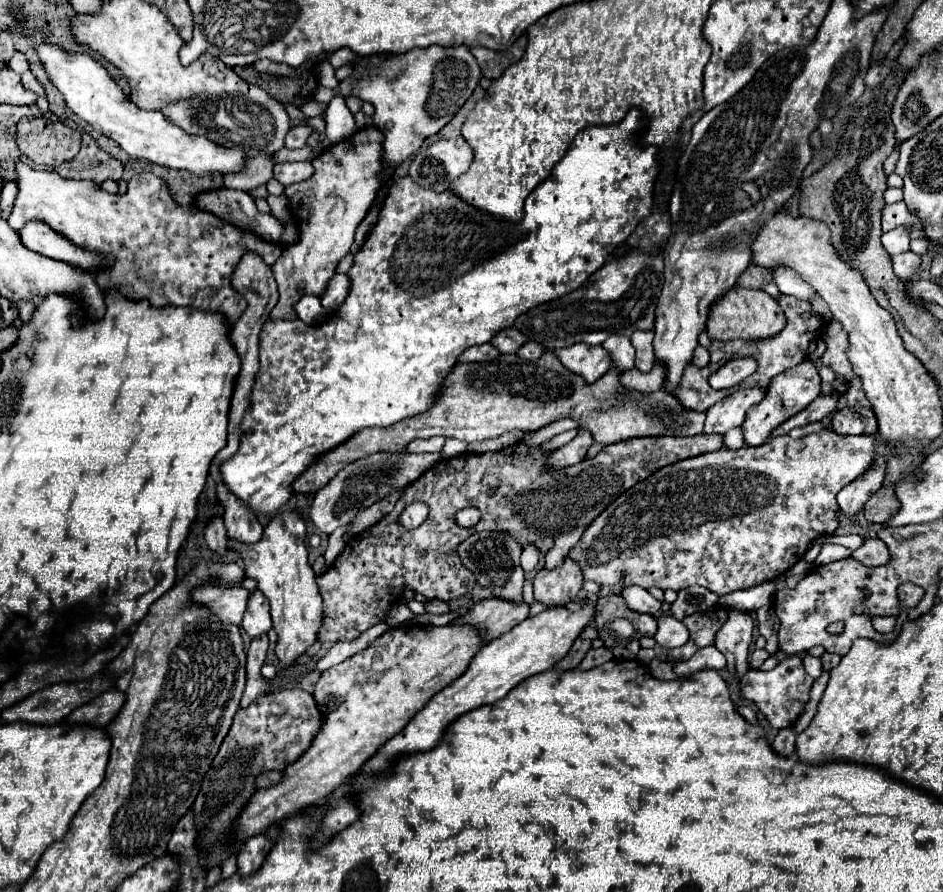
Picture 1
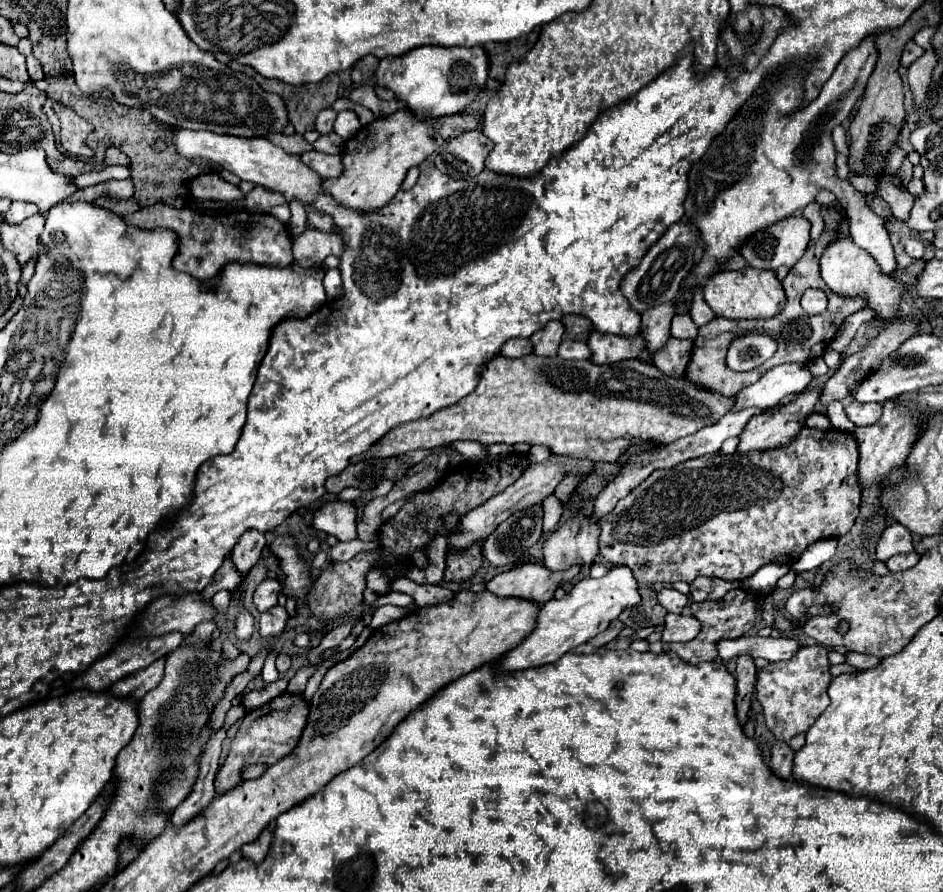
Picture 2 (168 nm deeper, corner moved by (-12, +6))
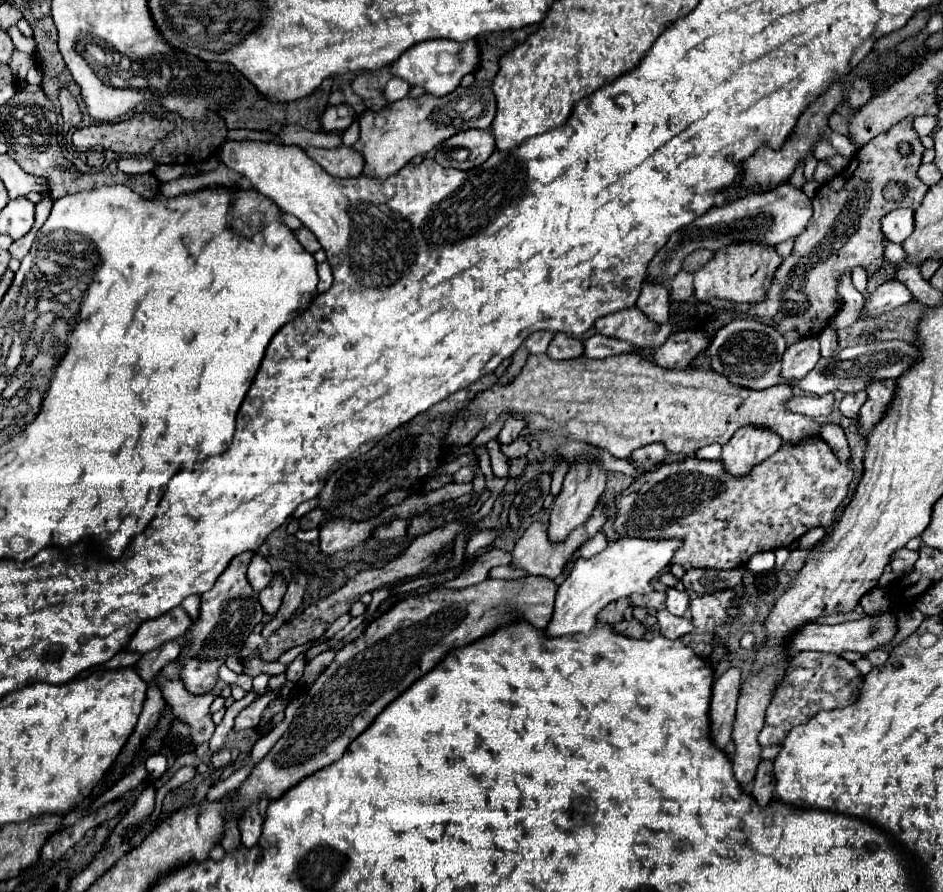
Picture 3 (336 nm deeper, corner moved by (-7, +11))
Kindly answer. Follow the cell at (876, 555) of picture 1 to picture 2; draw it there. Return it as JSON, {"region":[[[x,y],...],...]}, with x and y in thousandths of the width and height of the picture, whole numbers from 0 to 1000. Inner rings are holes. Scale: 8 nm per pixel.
{"region":[[[971,618],[952,620],[952,622],[948,622],[948,624],[944,624],[944,627],[940,629],[940,636],[942,636],[944,640],[957,640],[957,638],[969,636],[969,633],[973,631],[973,627],[976,627],[976,622],[973,622]]]}

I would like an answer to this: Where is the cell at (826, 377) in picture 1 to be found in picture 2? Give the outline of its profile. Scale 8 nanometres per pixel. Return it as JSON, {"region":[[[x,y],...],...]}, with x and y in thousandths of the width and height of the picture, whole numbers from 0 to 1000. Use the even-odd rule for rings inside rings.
{"region":[[[920,346],[910,349],[910,351],[903,351],[903,353],[901,353],[893,364],[891,364],[887,378],[884,378],[882,385],[880,385],[880,391],[889,393],[893,400],[897,400],[897,391],[899,391],[901,382],[906,380],[910,367],[916,364],[918,360],[923,360],[923,358],[925,358],[925,349],[920,349]]]}

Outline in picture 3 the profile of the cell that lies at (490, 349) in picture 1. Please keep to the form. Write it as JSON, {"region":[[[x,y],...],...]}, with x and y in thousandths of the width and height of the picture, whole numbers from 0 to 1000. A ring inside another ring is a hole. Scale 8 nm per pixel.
{"region":[[[567,372],[567,374],[563,374],[563,379],[559,379],[557,388],[561,390],[563,397],[574,397],[574,395],[580,395],[582,383],[586,379],[589,379],[586,372]]]}

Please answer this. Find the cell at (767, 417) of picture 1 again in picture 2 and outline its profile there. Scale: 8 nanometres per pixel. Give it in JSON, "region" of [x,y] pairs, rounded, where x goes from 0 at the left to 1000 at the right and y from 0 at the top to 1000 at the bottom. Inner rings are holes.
{"region":[[[857,432],[853,438],[844,441],[844,445],[834,452],[834,454],[823,454],[823,456],[817,456],[812,459],[808,465],[800,465],[793,476],[789,479],[787,488],[785,488],[785,499],[783,499],[783,506],[785,508],[793,508],[793,506],[810,506],[810,503],[821,503],[821,501],[829,501],[834,499],[853,476],[853,470],[855,465],[859,465],[863,461],[863,454],[867,452],[872,443],[872,436],[870,434],[863,434],[863,432]]]}

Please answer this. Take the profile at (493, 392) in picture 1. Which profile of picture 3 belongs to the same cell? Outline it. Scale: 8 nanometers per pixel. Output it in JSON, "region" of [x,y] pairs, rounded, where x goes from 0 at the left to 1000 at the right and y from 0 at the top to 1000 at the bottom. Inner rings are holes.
{"region":[[[563,397],[552,419],[538,433],[525,430],[523,435],[506,442],[504,448],[487,464],[487,469],[514,469],[514,478],[521,478],[527,466],[540,460],[544,466],[552,464],[559,478],[574,491],[574,504],[584,509],[589,500],[601,493],[614,493],[639,504],[646,504],[654,513],[667,513],[671,504],[686,498],[703,498],[709,507],[720,511],[737,511],[737,507],[750,498],[771,498],[775,489],[788,478],[805,478],[828,489],[830,498],[847,498],[854,491],[869,489],[869,473],[858,466],[839,462],[835,451],[841,446],[837,433],[820,433],[815,437],[794,437],[775,433],[767,422],[750,415],[712,415],[692,408],[680,397],[659,397],[656,401],[610,401],[610,404],[584,404],[580,397]]]}

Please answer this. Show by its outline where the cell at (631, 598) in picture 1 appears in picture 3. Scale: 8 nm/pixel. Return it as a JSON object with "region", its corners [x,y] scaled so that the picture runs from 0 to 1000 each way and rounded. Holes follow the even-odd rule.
{"region":[[[716,659],[707,661],[707,684],[716,691],[724,691],[731,679],[731,668],[729,664],[720,664]]]}

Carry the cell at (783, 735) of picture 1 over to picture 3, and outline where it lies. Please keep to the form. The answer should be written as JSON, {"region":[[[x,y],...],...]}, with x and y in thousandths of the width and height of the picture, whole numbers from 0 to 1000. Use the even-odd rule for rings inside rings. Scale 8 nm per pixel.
{"region":[[[807,852],[805,861],[803,861],[803,870],[799,877],[799,886],[796,892],[805,904],[813,904],[820,895],[822,888],[822,877],[820,877],[820,854],[815,852]]]}

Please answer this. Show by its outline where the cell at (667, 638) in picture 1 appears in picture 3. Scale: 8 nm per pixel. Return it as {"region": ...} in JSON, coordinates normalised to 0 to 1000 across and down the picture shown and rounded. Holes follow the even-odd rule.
{"region":[[[701,684],[697,686],[697,695],[699,695],[699,704],[701,704],[701,711],[705,715],[722,715],[726,711],[731,711],[735,706],[733,702],[733,695],[729,693],[720,693],[720,691],[712,691],[709,684]]]}

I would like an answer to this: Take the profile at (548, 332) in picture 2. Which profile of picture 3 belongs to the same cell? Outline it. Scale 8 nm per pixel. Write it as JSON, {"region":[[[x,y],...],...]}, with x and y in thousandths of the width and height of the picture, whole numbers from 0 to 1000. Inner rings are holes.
{"region":[[[591,374],[584,383],[584,392],[580,397],[586,404],[608,404],[618,399],[618,383],[614,379],[601,377],[601,374]]]}

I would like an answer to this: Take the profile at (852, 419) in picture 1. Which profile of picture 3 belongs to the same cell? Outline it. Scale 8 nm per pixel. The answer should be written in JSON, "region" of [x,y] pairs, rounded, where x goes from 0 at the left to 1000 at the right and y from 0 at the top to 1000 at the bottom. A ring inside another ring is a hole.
{"region":[[[911,439],[911,442],[896,442],[896,446],[894,446],[892,453],[890,453],[890,460],[892,460],[892,464],[898,466],[898,469],[909,469],[911,457],[915,455],[917,448],[919,448],[919,442],[917,442],[917,439]]]}

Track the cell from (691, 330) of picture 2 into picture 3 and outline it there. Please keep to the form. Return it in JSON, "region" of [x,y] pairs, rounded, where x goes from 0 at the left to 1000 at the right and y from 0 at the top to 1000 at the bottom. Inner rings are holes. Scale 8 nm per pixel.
{"region":[[[676,343],[656,348],[650,352],[644,352],[631,361],[631,370],[635,374],[644,374],[650,379],[661,379],[673,388],[690,390],[701,388],[709,374],[712,365],[701,365],[692,359],[688,359]]]}

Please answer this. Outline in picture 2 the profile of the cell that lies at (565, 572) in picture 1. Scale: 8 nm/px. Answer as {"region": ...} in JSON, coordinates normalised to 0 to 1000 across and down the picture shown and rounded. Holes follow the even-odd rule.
{"region":[[[609,577],[604,584],[598,584],[579,607],[577,607],[577,631],[583,640],[602,640],[609,633],[626,633],[634,622],[634,600],[636,593],[632,586],[626,586],[624,580]]]}

